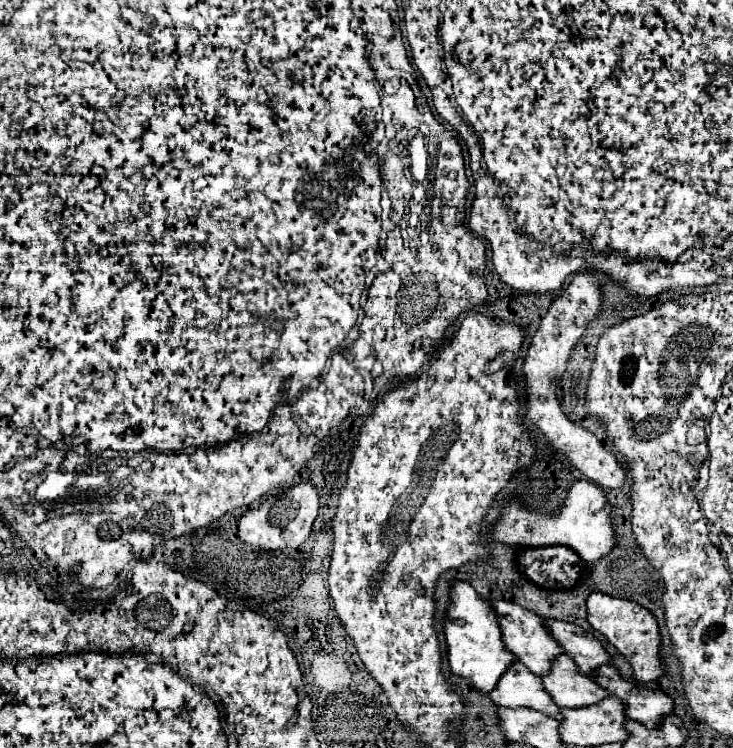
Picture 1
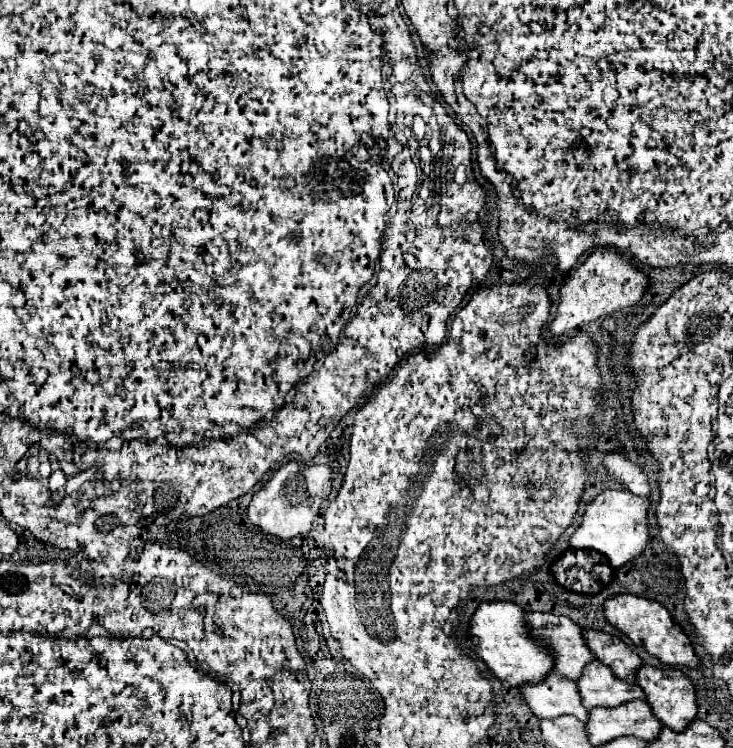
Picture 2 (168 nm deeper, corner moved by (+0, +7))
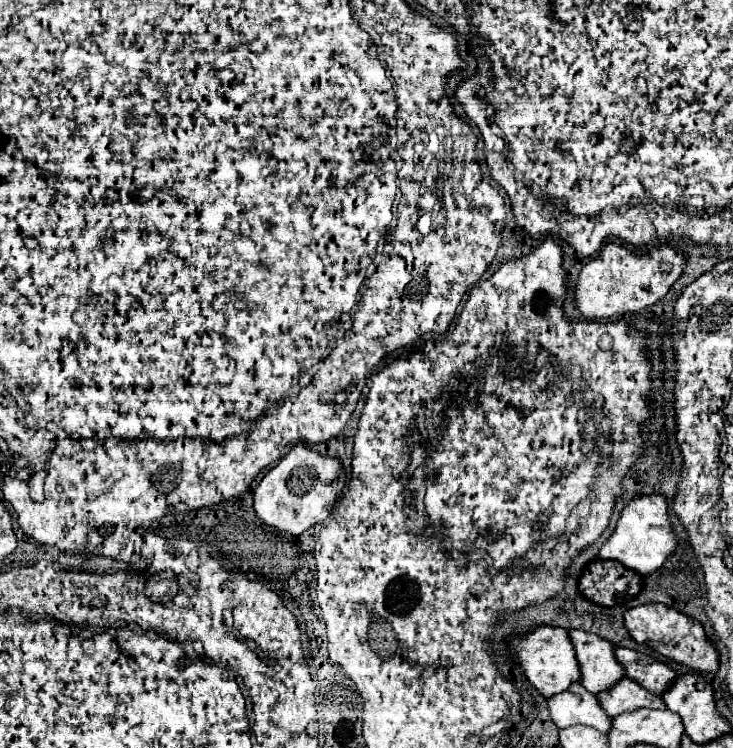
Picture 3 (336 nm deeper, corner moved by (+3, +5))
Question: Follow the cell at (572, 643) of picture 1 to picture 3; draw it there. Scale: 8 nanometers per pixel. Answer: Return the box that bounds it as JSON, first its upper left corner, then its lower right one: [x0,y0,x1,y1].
[614,646,676,696]

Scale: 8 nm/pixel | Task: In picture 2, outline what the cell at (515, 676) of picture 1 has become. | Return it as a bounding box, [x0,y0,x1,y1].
[521,672,589,722]

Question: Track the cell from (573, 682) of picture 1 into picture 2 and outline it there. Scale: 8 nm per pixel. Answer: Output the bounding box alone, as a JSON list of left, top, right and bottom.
[577,662,645,710]

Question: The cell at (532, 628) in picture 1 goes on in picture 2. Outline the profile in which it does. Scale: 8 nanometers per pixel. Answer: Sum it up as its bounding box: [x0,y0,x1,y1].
[525,612,597,680]

